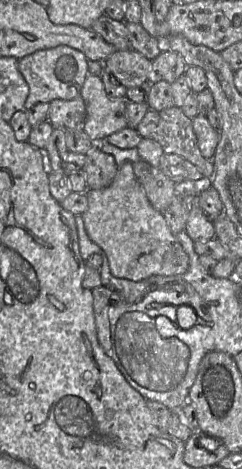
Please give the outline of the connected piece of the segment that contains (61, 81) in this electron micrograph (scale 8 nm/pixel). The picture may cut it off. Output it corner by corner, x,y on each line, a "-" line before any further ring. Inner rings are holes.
68,46
38,50
18,59
18,69
29,86
25,110
40,102
50,103
56,99
72,100
80,96
84,81
89,74
86,56

